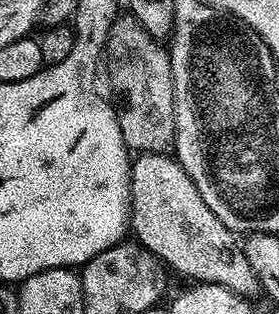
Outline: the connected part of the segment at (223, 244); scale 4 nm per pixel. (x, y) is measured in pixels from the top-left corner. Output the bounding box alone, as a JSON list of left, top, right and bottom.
[129,151,259,296]

